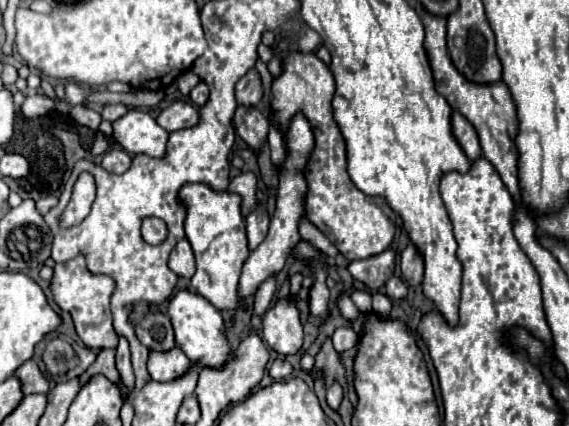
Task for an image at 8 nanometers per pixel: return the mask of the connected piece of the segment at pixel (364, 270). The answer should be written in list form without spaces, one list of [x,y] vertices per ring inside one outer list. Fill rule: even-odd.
[[[387,250],[387,252],[379,254],[379,256],[373,256],[373,258],[367,258],[367,260],[359,260],[359,262],[351,262],[349,270],[369,290],[377,290],[379,286],[383,286],[391,278],[393,266],[395,266],[393,258],[395,258],[395,254],[391,250]]]

